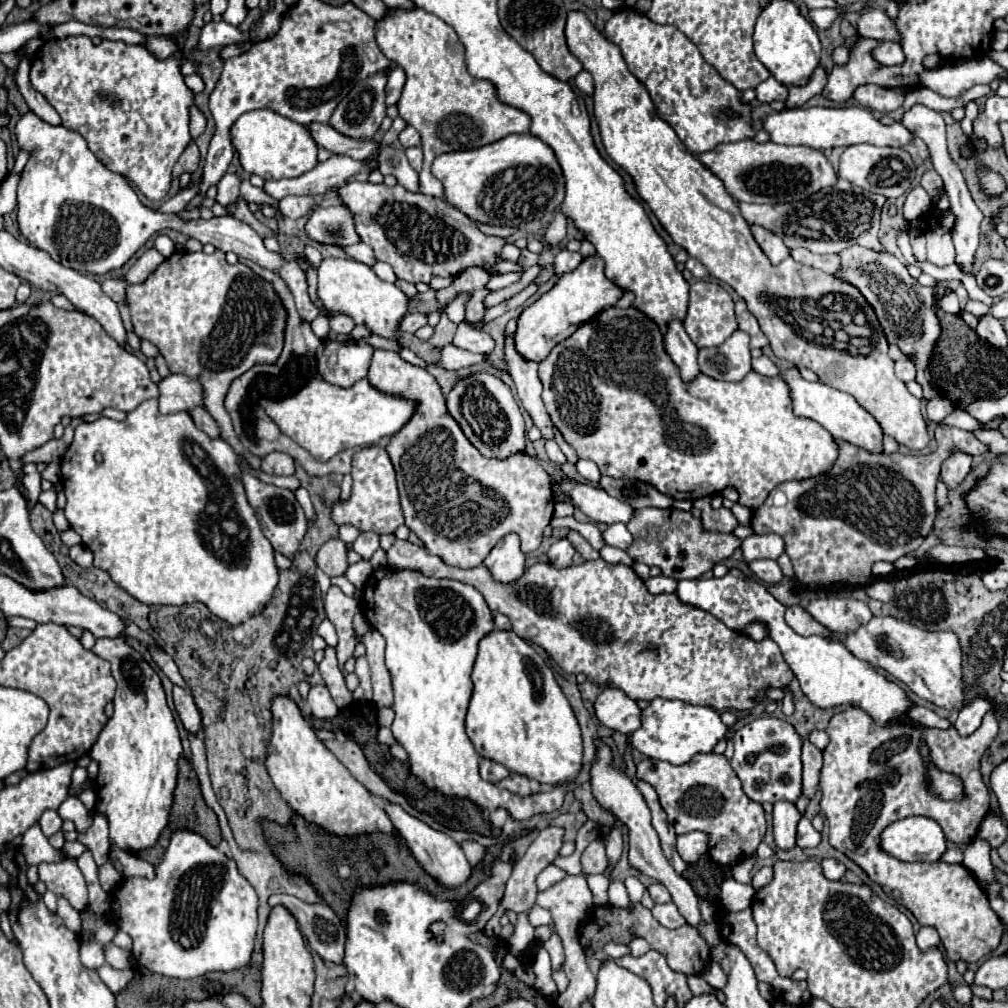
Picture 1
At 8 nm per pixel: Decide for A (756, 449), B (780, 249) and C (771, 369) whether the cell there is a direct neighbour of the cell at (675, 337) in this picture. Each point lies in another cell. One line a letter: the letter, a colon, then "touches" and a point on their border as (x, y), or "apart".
A: touches (675, 364)
B: apart
C: apart

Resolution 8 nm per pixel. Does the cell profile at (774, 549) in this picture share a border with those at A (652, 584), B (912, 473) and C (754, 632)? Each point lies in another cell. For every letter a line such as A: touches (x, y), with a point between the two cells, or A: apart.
A: apart
B: touches (775, 534)
C: apart

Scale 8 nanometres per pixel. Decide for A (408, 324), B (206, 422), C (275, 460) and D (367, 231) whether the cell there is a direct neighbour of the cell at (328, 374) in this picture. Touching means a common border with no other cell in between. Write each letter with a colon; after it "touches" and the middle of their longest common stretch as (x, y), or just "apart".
A: apart
B: apart
C: apart
D: apart

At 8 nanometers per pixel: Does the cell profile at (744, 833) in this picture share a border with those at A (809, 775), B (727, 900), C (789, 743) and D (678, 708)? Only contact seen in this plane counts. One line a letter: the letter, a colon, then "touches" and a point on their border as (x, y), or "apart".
A: apart
B: touches (741, 882)
C: touches (741, 784)
D: touches (679, 764)

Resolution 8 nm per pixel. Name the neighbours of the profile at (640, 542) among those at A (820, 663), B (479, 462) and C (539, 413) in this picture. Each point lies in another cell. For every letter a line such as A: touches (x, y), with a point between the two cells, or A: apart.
A: touches (689, 578)
B: apart
C: apart

